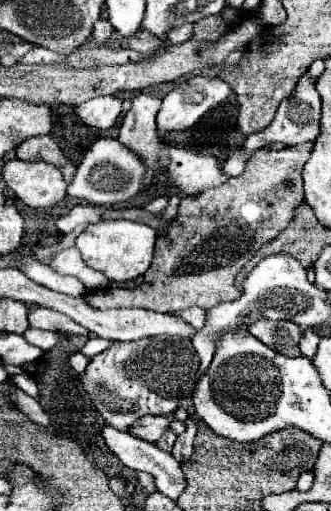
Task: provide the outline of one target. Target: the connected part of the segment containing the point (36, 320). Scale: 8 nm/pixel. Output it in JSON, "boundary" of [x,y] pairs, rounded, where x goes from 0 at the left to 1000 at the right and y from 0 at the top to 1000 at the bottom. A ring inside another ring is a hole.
{"boundary":[[[100,603],[88,611],[88,638],[124,642],[124,646],[172,646],[172,650],[196,650],[196,654],[251,658],[251,661],[275,658],[251,638],[227,634],[202,618],[166,611],[166,607],[148,607],[148,603]]]}

